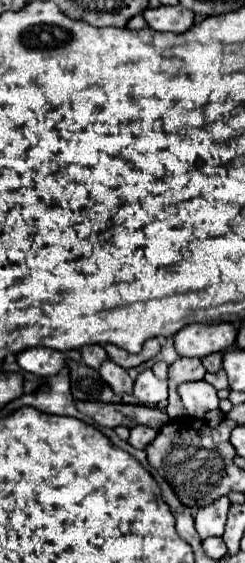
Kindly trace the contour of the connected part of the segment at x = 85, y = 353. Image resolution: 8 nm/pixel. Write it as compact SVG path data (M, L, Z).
M98 344L82 346L80 352L82 352L82 360L84 360L90 368L94 368L94 370L98 370L100 364L108 358L108 356L106 356L106 350L104 350L102 346L98 346Z

